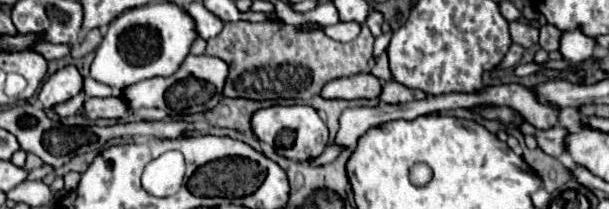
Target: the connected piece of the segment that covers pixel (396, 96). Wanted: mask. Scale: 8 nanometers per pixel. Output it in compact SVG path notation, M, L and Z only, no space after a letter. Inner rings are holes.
M397 81L383 83L381 95L379 95L379 99L381 99L381 101L385 101L385 103L407 103L407 101L423 99L423 97L425 97L425 93L423 93L423 91L407 89L407 87L403 87L401 83L397 83Z

